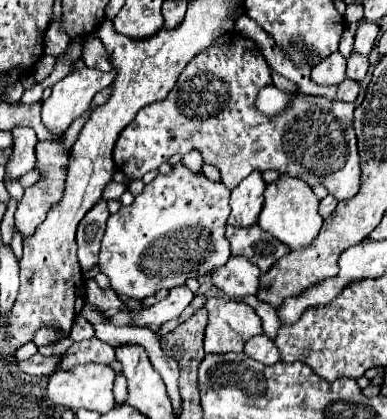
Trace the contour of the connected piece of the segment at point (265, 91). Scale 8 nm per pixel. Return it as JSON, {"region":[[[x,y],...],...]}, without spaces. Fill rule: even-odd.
{"region":[[[267,84],[259,92],[259,96],[255,100],[255,108],[267,118],[275,118],[275,116],[281,116],[291,106],[295,96],[297,96],[295,92],[283,92],[277,86]]]}

